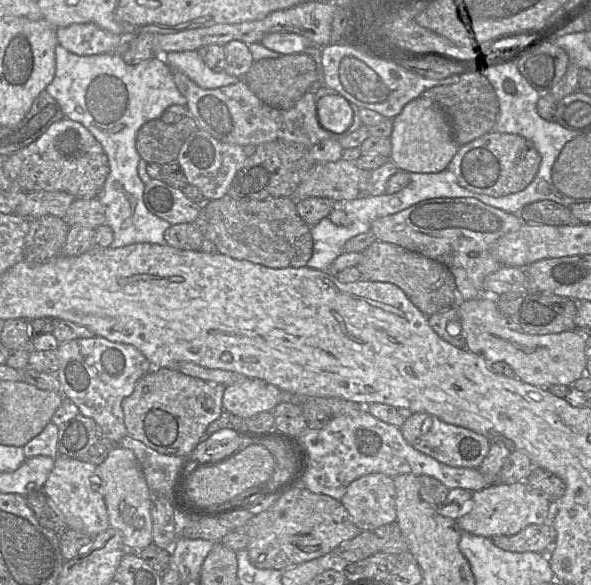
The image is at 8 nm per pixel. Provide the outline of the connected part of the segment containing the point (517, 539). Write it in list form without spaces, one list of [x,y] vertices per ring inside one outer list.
[[[528,525],[512,536],[494,536],[495,546],[512,552],[549,553],[554,545],[554,529],[550,525]]]

